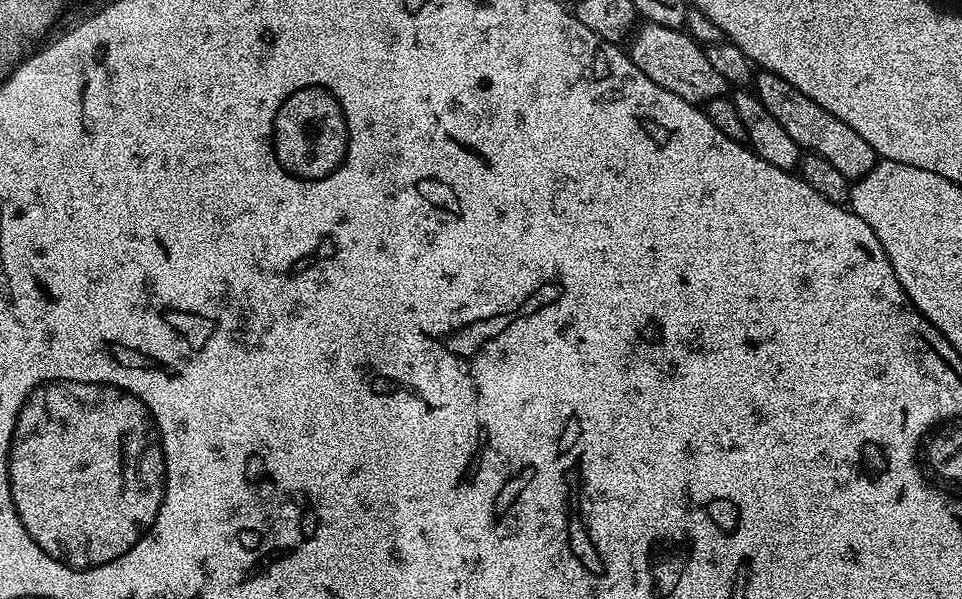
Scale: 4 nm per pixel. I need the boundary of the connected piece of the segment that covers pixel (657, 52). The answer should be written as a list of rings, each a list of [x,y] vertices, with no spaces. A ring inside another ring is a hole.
[[[644,22],[635,29],[631,44],[630,55],[634,66],[638,66],[650,82],[670,90],[670,94],[678,94],[678,98],[697,106],[707,105],[708,101],[725,95],[726,83],[722,75],[710,66],[705,49],[687,31]]]

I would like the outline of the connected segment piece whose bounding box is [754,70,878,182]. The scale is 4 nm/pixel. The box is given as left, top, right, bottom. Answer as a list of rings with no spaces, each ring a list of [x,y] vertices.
[[[757,71],[754,76],[754,91],[756,97],[774,114],[774,119],[783,126],[786,134],[798,142],[798,146],[805,153],[826,158],[826,162],[833,164],[839,172],[850,182],[861,180],[876,164],[876,151],[858,134],[858,130],[850,130],[842,118],[834,118],[818,102],[806,98],[802,90],[794,90],[786,78],[773,72]]]

